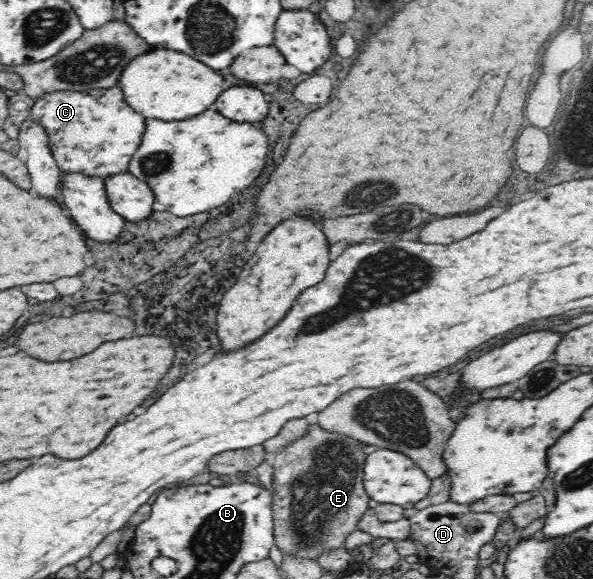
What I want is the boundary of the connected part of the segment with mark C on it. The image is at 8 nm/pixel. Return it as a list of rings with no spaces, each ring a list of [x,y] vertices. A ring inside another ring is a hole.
[[[122,88],[55,91],[34,100],[27,117],[45,127],[47,146],[62,174],[81,173],[106,180],[129,172],[130,161],[146,129],[146,117],[128,107]]]

